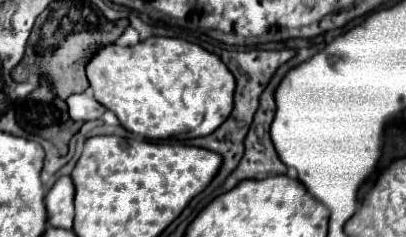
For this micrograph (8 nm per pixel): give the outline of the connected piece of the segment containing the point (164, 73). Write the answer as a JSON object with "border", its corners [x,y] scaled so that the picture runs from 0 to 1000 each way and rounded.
{"border":[[[369,156],[330,198],[261,190],[212,274],[212,316],[227,367],[227,401],[261,460],[286,477],[300,536],[335,561],[350,586],[424,586],[458,561],[458,586],[483,586],[532,553],[571,477],[581,333],[537,232],[498,207],[483,181],[424,156]]]}

